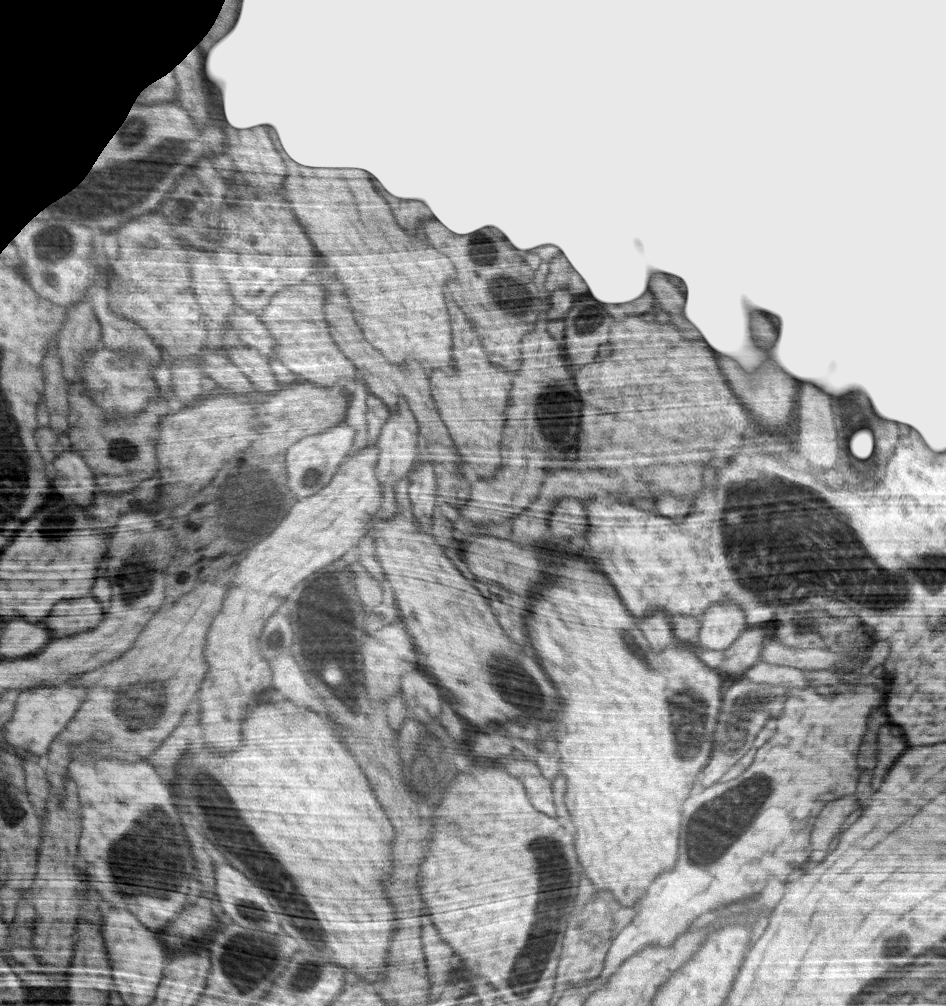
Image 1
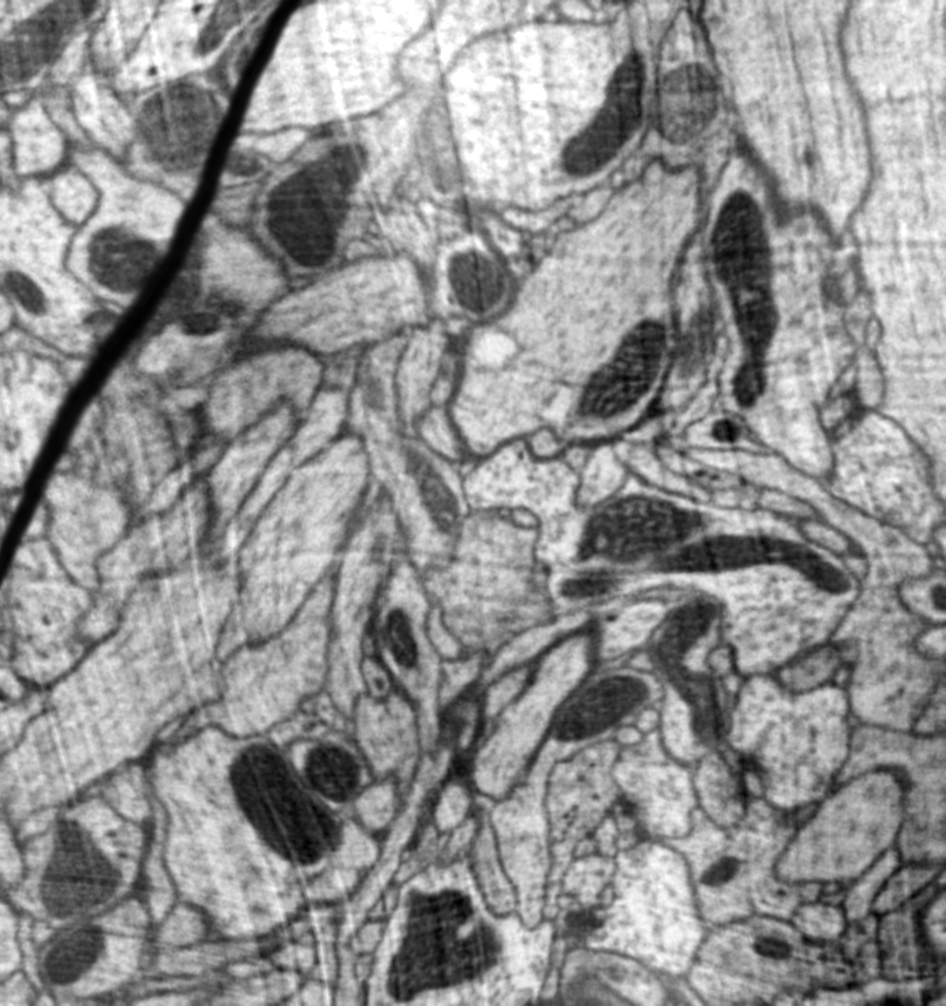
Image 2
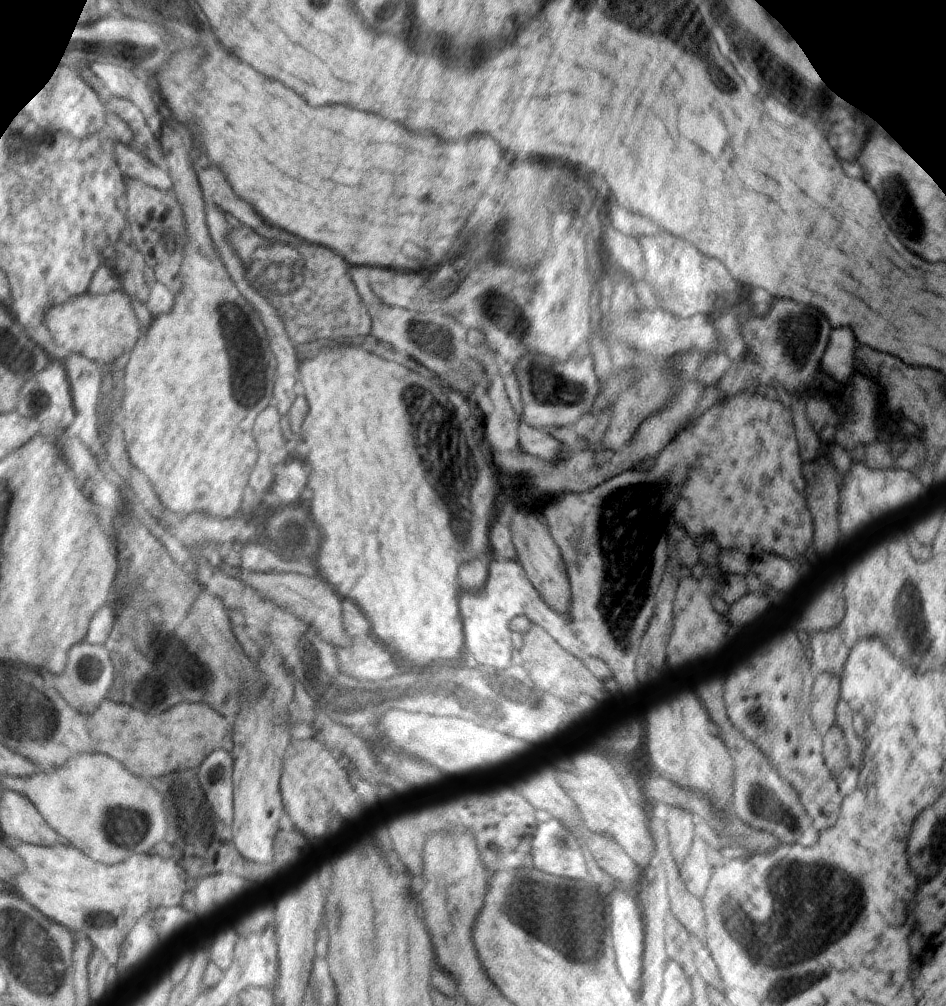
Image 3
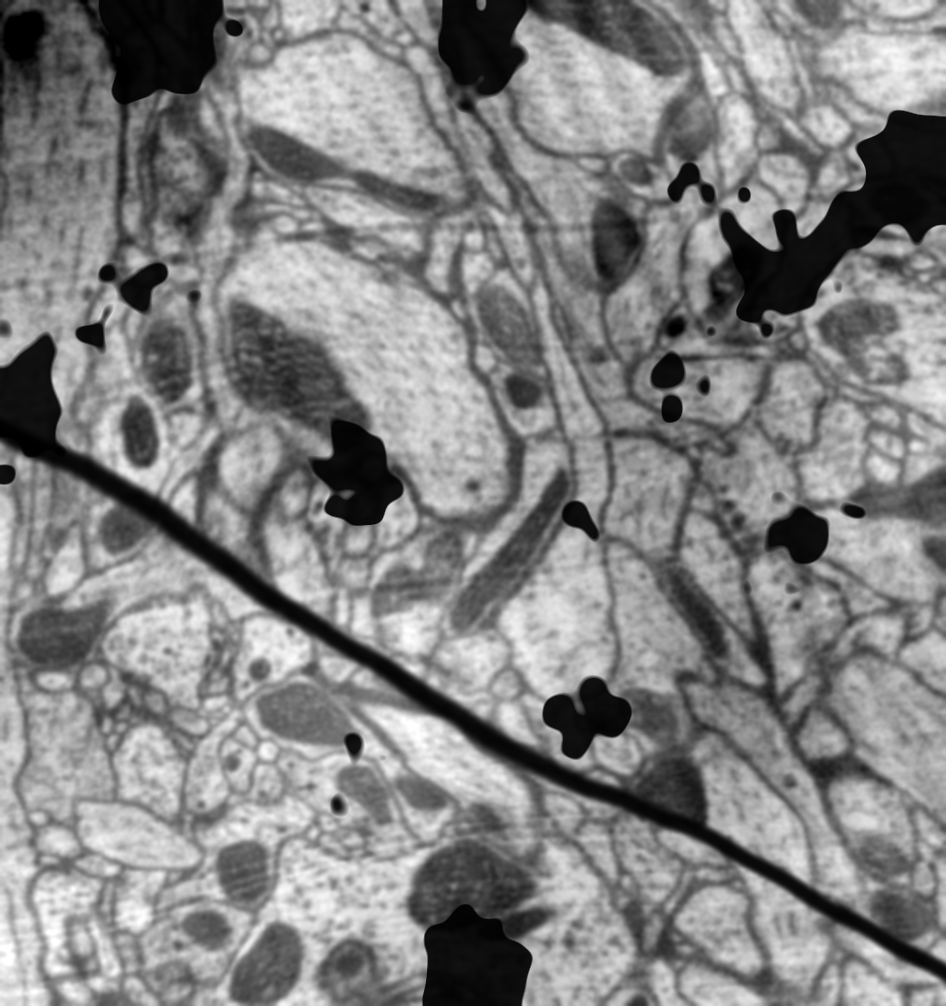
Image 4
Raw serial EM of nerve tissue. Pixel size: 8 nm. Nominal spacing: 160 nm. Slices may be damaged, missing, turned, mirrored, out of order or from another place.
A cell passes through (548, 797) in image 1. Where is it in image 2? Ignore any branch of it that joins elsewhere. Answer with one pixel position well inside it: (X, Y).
(534, 223)

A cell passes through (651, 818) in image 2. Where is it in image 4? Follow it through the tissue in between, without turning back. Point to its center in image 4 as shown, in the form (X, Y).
(269, 781)

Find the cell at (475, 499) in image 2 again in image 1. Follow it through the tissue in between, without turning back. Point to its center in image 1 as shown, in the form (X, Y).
(909, 564)

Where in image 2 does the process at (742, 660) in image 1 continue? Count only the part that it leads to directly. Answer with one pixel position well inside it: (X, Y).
(643, 464)

